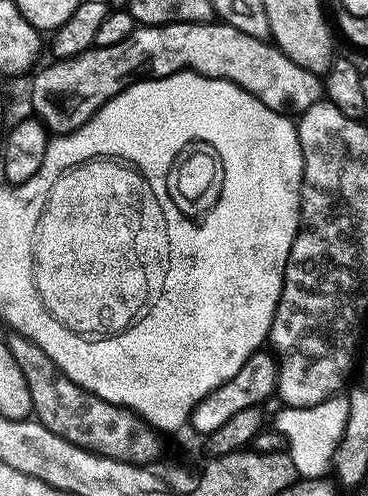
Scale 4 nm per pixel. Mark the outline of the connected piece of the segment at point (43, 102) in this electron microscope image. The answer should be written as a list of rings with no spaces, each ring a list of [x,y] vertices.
[[[221,22],[164,24],[161,28],[138,26],[132,34],[128,34],[128,38],[124,38],[124,42],[116,42],[116,46],[89,48],[75,56],[63,56],[53,62],[55,64],[50,64],[47,68],[39,67],[33,73],[34,81],[30,84],[33,115],[42,121],[42,125],[51,134],[74,132],[80,126],[84,126],[84,122],[91,120],[100,110],[100,106],[107,104],[135,80],[171,76],[187,70],[199,72],[213,80],[232,82],[260,102],[264,102],[264,106],[291,118],[308,110],[308,106],[312,106],[324,96],[323,81],[316,74],[304,70],[304,66],[296,66],[296,62],[292,62],[292,58],[288,58],[280,49],[275,48],[270,40],[252,38],[252,34],[244,34],[244,30],[236,30],[236,26]]]

